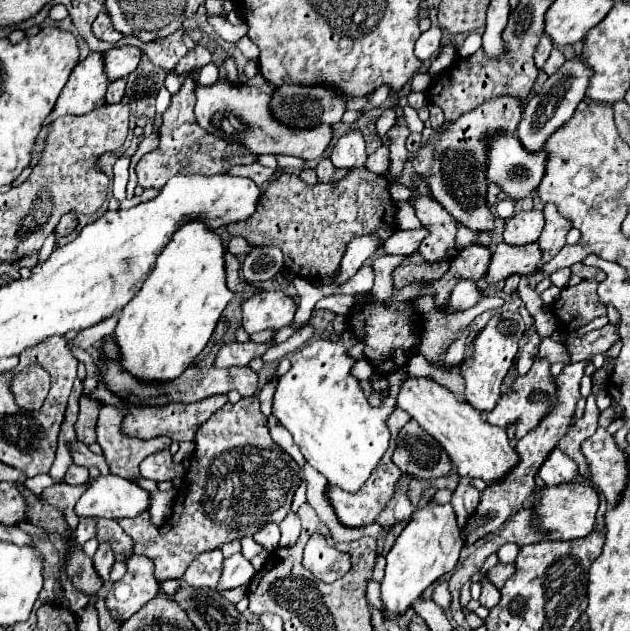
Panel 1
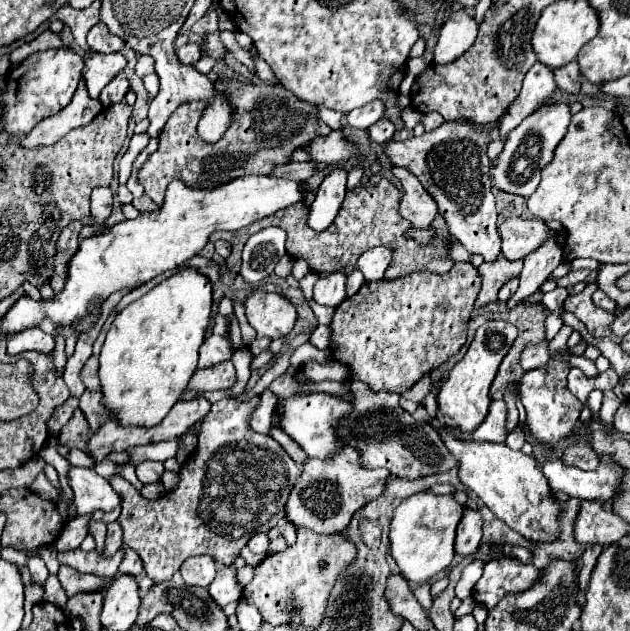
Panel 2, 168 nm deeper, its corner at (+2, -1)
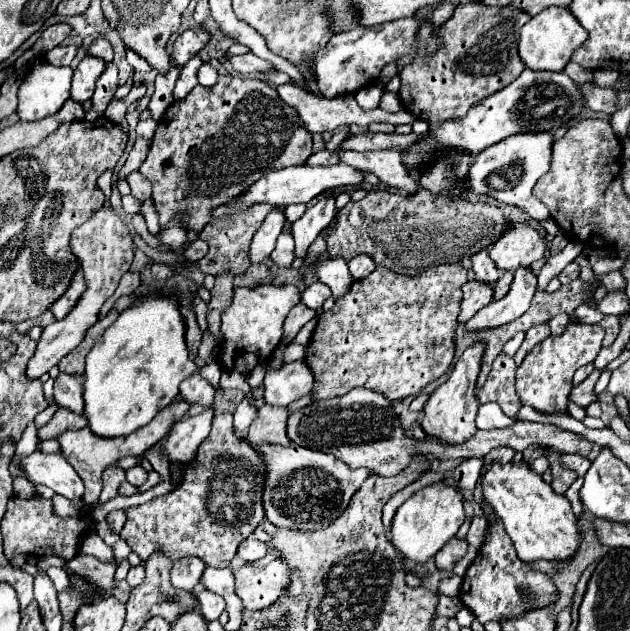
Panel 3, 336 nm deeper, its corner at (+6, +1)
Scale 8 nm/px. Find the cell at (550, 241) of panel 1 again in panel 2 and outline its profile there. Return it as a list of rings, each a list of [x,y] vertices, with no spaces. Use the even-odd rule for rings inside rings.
[[[550,231],[550,237],[524,259],[524,269],[520,273],[518,291],[506,301],[506,307],[512,309],[520,301],[534,295],[540,285],[550,277],[550,273],[562,263],[562,247],[556,241],[556,231]]]

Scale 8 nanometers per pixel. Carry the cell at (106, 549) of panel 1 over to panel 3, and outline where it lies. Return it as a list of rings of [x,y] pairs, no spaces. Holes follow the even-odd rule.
[[[112,511],[106,519],[108,519],[112,531],[114,531],[114,533],[120,533],[120,529],[122,529],[124,523],[126,523],[126,513],[124,513],[124,511]]]

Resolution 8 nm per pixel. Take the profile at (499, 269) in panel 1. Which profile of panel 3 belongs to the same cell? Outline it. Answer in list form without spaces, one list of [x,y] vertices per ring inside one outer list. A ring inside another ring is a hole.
[[[470,281],[462,287],[462,305],[460,305],[460,315],[458,321],[466,323],[468,319],[472,319],[482,307],[486,307],[493,299],[493,288],[478,281]]]

